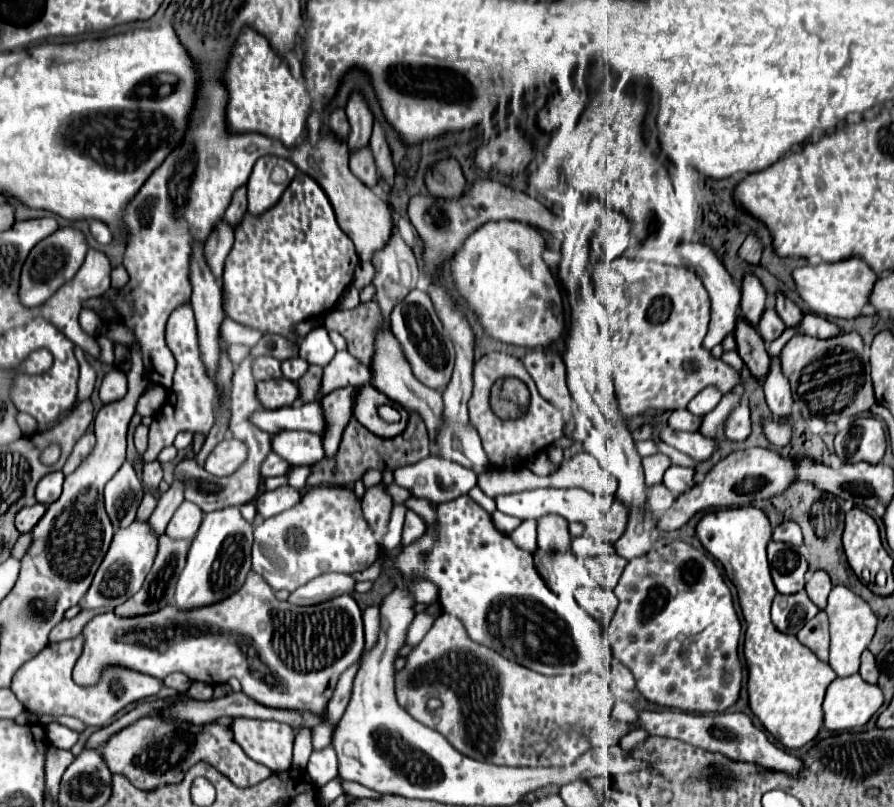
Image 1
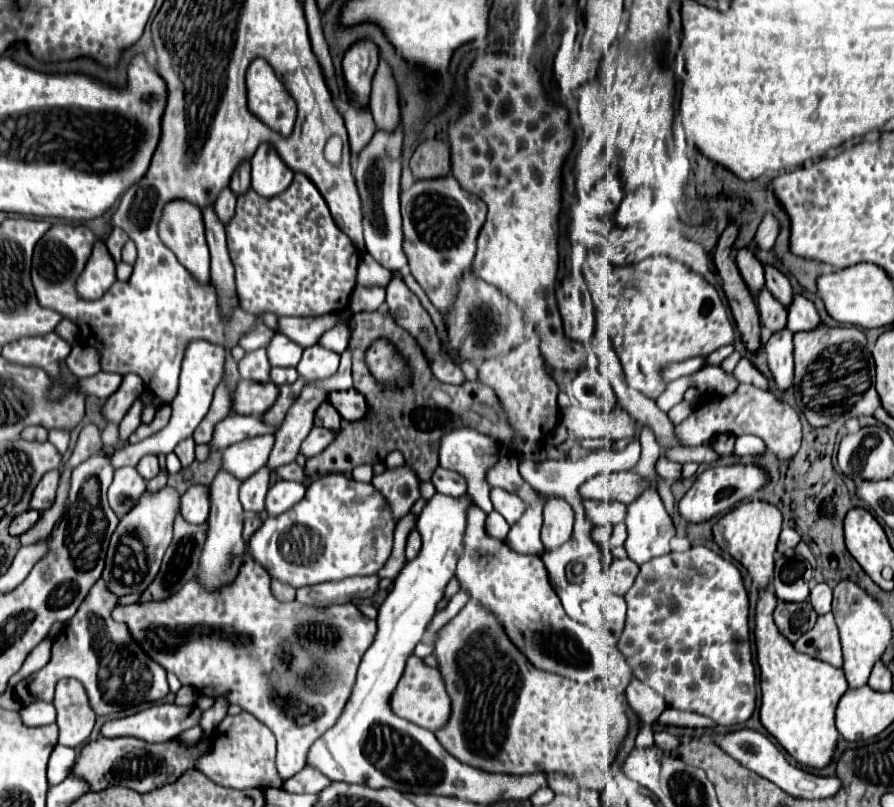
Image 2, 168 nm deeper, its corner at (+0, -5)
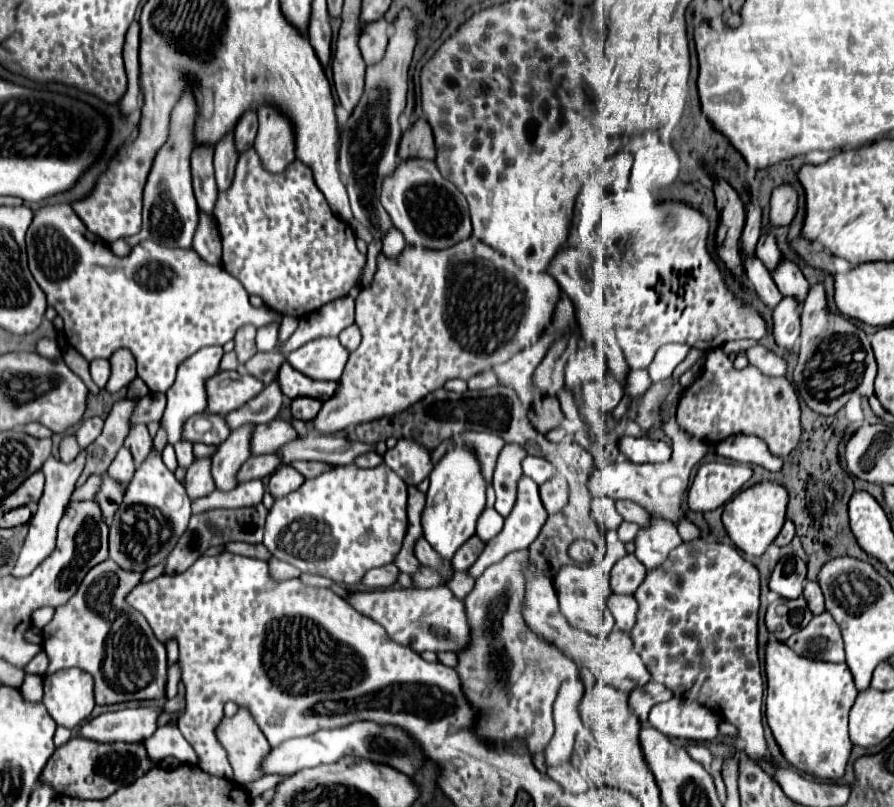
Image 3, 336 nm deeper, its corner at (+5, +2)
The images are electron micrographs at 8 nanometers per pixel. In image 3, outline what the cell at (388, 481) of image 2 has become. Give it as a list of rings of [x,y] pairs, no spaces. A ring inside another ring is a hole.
[[[400,439],[394,449],[384,453],[384,463],[394,469],[408,485],[418,485],[432,471],[430,451],[424,451],[420,443],[410,439]]]

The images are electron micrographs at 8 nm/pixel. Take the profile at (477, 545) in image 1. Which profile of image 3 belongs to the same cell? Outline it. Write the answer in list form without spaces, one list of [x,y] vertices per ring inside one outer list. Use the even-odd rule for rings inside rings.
[[[528,565],[528,591],[526,591],[526,607],[524,607],[524,619],[530,629],[540,633],[544,639],[554,643],[566,657],[578,661],[580,665],[588,667],[596,677],[604,677],[606,683],[610,683],[614,689],[620,689],[624,693],[634,691],[636,687],[646,685],[652,677],[650,671],[644,667],[644,661],[640,655],[632,649],[632,637],[624,631],[612,631],[608,639],[598,639],[594,635],[586,635],[582,631],[576,631],[568,625],[568,621],[558,611],[556,593],[552,587],[552,581],[542,577],[536,567]]]

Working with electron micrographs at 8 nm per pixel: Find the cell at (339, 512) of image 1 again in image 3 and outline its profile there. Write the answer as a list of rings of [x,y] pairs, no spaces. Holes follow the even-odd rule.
[[[354,463],[338,465],[328,473],[306,479],[298,491],[292,491],[292,495],[274,501],[266,519],[264,545],[274,557],[298,567],[302,573],[322,575],[334,583],[356,585],[362,581],[366,571],[392,563],[402,549],[408,529],[406,489],[406,483],[384,463],[372,469],[362,469]]]

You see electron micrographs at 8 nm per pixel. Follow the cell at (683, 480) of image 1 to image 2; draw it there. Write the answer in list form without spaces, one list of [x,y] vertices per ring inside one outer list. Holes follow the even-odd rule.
[[[659,458],[657,460],[657,466],[655,466],[657,474],[663,478],[663,480],[671,480],[671,482],[679,482],[681,480],[681,464],[679,462],[671,462],[667,458]]]

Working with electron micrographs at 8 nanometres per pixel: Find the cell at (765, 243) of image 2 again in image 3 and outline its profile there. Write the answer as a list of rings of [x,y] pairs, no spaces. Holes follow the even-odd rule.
[[[782,183],[774,189],[772,201],[770,201],[770,223],[780,227],[780,225],[790,225],[798,209],[798,193],[792,185]]]

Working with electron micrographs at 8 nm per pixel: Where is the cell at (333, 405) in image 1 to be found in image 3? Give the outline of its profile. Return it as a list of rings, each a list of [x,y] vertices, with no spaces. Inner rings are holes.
[[[300,397],[300,399],[292,399],[290,403],[290,411],[296,419],[302,419],[302,421],[312,421],[318,411],[320,411],[322,403],[318,399],[312,399],[312,397]]]

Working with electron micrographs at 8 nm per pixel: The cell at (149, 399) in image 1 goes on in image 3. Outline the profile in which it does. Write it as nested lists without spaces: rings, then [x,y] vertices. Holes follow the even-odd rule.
[[[82,451],[72,463],[62,463],[54,457],[50,457],[44,467],[42,467],[42,473],[46,477],[46,487],[44,487],[44,495],[38,503],[38,511],[36,515],[30,519],[30,531],[28,531],[28,537],[24,541],[24,547],[20,551],[20,557],[18,557],[18,563],[12,571],[12,575],[16,577],[24,577],[24,575],[30,575],[40,563],[42,559],[46,559],[52,549],[56,547],[56,527],[58,527],[58,521],[62,519],[64,515],[64,509],[68,507],[68,501],[70,501],[70,495],[74,491],[74,483],[78,481],[82,469],[84,469],[84,461],[86,461],[86,453]]]

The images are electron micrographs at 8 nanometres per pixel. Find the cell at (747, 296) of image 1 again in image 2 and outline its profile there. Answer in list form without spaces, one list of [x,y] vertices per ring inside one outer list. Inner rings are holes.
[[[747,248],[739,250],[735,262],[737,262],[737,268],[739,268],[739,272],[741,272],[741,278],[743,278],[745,284],[749,286],[749,292],[751,292],[753,296],[759,294],[761,288],[765,288],[765,272],[763,272],[761,262],[759,262]]]

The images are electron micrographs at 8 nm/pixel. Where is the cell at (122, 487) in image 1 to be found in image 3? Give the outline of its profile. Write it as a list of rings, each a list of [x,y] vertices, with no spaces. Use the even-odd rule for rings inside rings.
[[[122,447],[122,449],[118,451],[118,455],[114,457],[112,465],[108,467],[108,475],[114,477],[114,479],[120,481],[120,483],[130,483],[134,471],[136,471],[136,467],[134,467],[132,453],[130,453],[126,447]]]

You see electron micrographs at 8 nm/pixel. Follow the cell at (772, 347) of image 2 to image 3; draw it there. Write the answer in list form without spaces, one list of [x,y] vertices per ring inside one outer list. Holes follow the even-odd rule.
[[[784,297],[774,309],[774,337],[784,349],[792,349],[800,337],[800,301]]]

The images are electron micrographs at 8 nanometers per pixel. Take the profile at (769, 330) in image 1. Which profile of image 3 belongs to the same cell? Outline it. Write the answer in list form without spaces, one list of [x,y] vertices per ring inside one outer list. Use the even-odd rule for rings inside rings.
[[[742,253],[742,265],[744,265],[744,273],[748,277],[748,281],[752,283],[752,287],[756,289],[758,297],[770,305],[776,307],[782,301],[782,295],[772,279],[772,273],[760,263],[760,259],[756,259],[754,255],[746,255]]]

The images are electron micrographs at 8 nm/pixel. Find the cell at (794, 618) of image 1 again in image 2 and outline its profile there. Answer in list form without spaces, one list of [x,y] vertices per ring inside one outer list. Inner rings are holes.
[[[779,600],[777,602],[775,624],[789,642],[797,642],[807,630],[811,630],[815,624],[815,618],[817,614],[811,608],[809,600],[803,600],[803,602]]]

